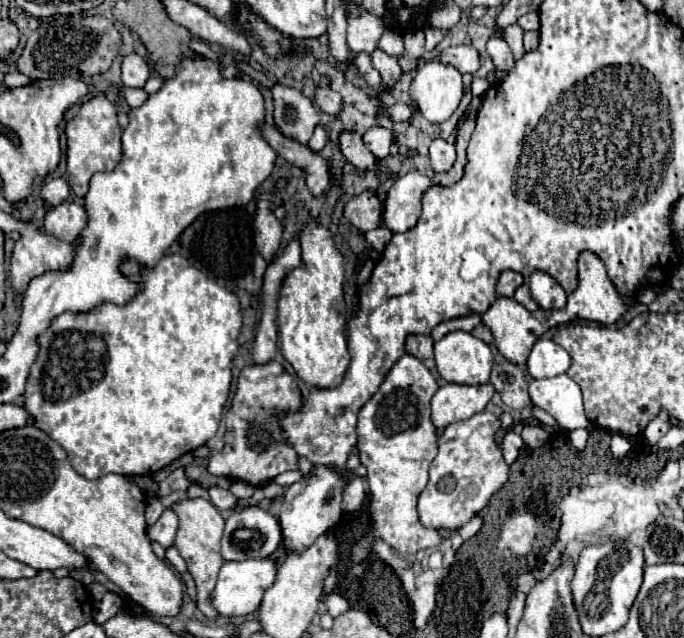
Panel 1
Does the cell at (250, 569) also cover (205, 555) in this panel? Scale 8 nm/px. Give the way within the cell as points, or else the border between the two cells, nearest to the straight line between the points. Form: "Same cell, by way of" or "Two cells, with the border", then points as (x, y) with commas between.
Two cells, with the border (219, 618), (218, 612), (214, 609), (213, 603), (211, 601), (211, 596), (213, 595), (213, 590), (217, 583), (219, 570), (226, 561)

